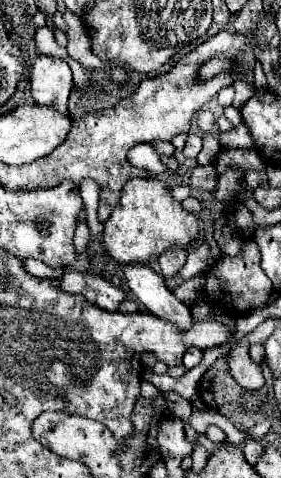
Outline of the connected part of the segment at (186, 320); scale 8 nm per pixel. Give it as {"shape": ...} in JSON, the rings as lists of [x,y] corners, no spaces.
{"shape":[[[133,264],[123,266],[123,274],[127,278],[129,290],[149,308],[151,314],[175,324],[181,332],[187,332],[193,326],[195,320],[191,316],[191,308],[165,288],[163,276],[159,276],[153,268],[145,264]]]}

